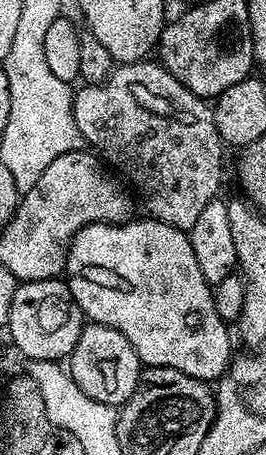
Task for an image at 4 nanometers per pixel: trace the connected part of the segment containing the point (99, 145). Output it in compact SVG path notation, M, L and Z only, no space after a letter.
M150 58L135 64L119 64L102 83L83 83L81 87L73 93L73 99L75 122L83 141L115 173L123 172L134 183L133 191L142 195L150 211L147 213L153 219L189 233L204 206L219 195L218 187L222 184L224 145L216 130L211 105L172 78L163 64Z

